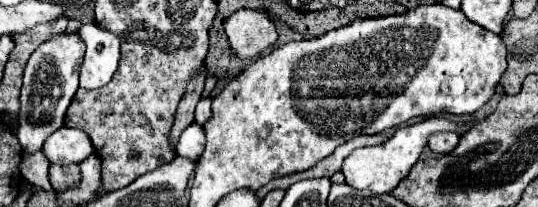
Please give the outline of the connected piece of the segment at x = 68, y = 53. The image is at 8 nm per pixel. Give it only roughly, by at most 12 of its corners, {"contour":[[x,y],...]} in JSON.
{"contour":[[78,32],[32,52],[16,136],[24,154],[64,126],[78,90]]}

